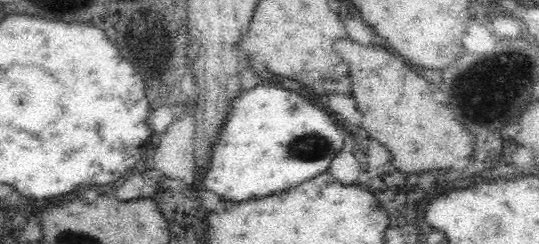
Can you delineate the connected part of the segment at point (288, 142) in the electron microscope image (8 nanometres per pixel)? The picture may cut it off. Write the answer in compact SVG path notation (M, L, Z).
M257 84L249 90L241 89L232 101L228 115L224 116L214 134L213 144L198 178L199 183L219 198L240 201L287 190L305 179L313 178L313 175L325 172L331 158L344 146L345 136L339 130L339 120L331 120L323 108L317 108L287 88L277 84Z

